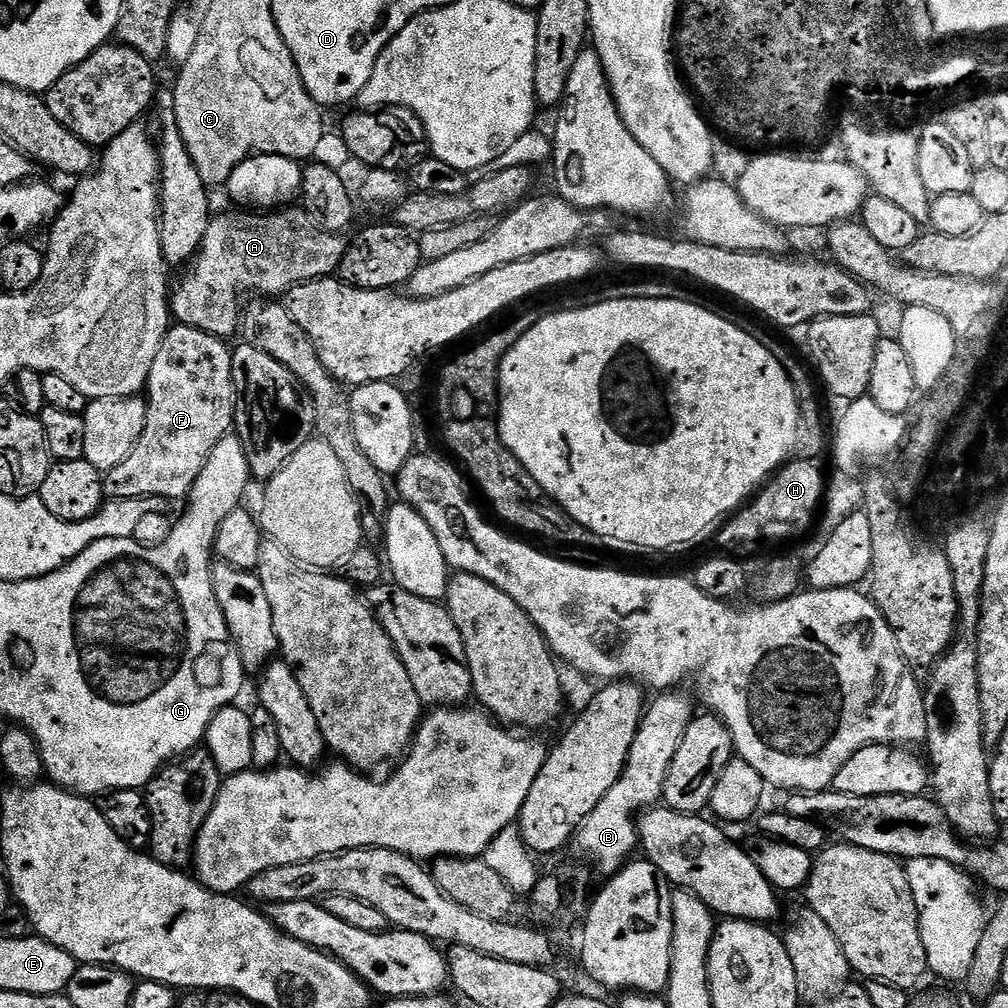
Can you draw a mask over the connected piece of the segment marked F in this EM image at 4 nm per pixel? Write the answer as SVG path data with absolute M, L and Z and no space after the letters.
M185 324L169 327L162 346L158 346L158 358L150 366L150 378L146 389L148 409L146 427L138 446L130 450L126 462L114 466L114 470L103 473L105 500L121 500L135 496L157 496L173 502L180 502L198 482L206 458L222 442L224 436L233 431L236 419L236 387L232 377L232 348L221 337L211 336Z

